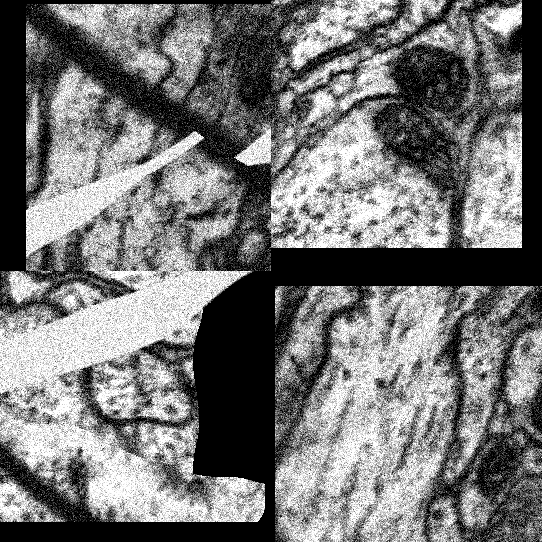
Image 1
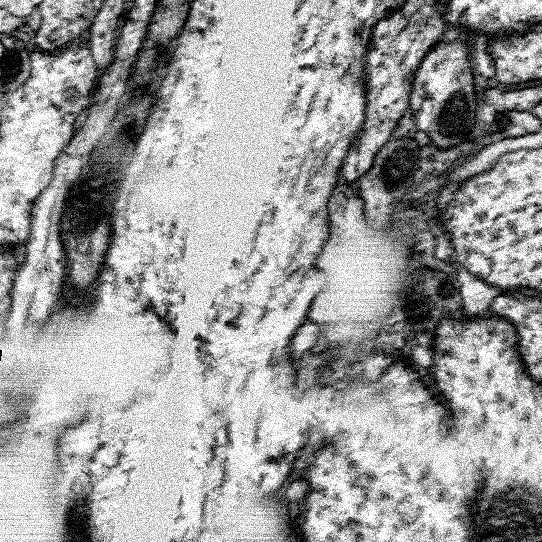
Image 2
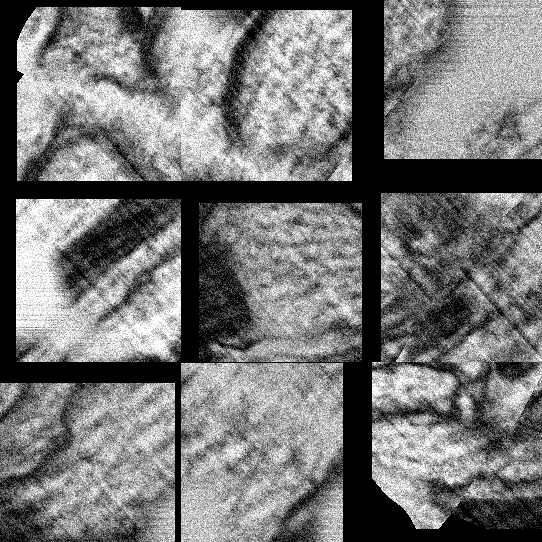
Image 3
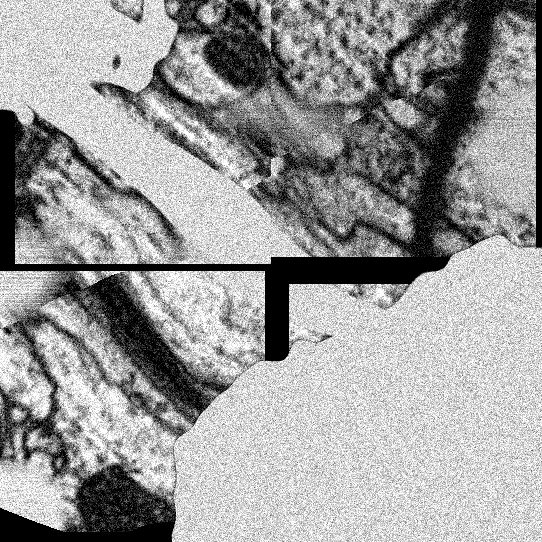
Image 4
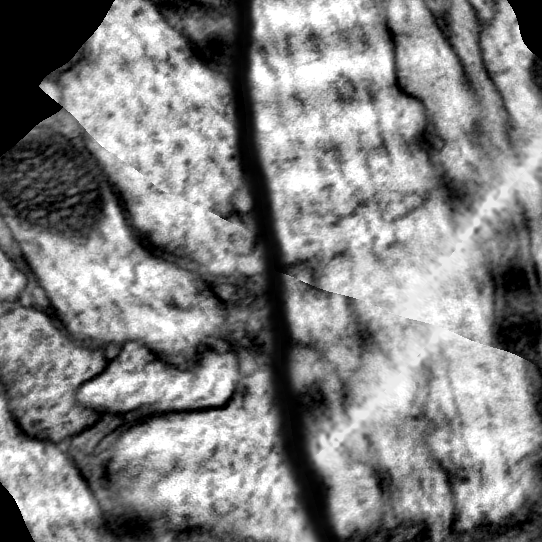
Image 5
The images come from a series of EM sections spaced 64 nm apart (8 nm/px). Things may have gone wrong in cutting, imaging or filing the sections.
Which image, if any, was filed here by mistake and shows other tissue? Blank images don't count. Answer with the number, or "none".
none

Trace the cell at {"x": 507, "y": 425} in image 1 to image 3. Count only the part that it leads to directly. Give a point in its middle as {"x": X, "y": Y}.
{"x": 424, "y": 354}

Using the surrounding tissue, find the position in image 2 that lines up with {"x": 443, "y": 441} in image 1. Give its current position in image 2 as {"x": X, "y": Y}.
{"x": 353, "y": 129}

